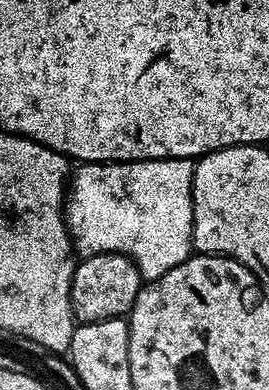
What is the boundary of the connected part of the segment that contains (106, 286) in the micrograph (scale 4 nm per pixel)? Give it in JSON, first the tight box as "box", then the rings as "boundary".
{"box":[70,252,141,324],"boundary":[[[113,252],[83,257],[76,265],[70,286],[73,317],[81,324],[127,317],[141,287],[140,272],[130,257]]]}

